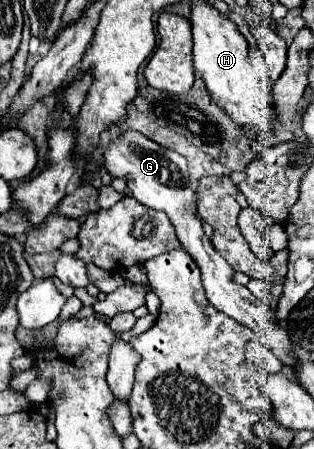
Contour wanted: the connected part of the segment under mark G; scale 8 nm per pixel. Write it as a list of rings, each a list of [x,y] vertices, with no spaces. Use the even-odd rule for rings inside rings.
[[[123,131],[117,137],[113,137],[109,141],[109,145],[105,147],[103,167],[107,169],[107,173],[113,179],[121,177],[127,181],[131,197],[135,197],[137,201],[141,201],[143,205],[147,205],[151,209],[165,211],[169,215],[171,223],[177,229],[177,237],[183,243],[183,249],[189,255],[193,255],[193,259],[197,261],[197,265],[201,269],[207,299],[221,313],[229,315],[235,321],[243,323],[245,327],[253,329],[257,337],[267,337],[271,351],[283,361],[283,365],[293,367],[291,341],[289,341],[287,333],[277,325],[275,311],[263,299],[255,297],[245,285],[239,285],[233,281],[233,273],[235,273],[233,267],[229,267],[229,263],[225,263],[225,259],[213,247],[211,239],[205,237],[203,225],[197,219],[197,209],[195,209],[197,199],[195,199],[195,191],[189,187],[189,171],[187,171],[185,159],[179,153],[169,151],[169,149],[161,147],[159,143],[153,143],[139,131]]]

